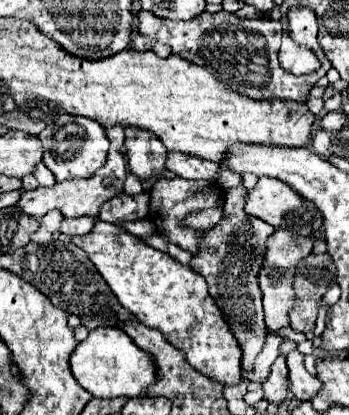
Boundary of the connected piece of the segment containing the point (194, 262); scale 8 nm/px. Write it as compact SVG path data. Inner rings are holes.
M237 185L225 191L225 207L221 221L203 233L199 253L193 255L189 267L201 273L207 279L209 295L215 299L221 309L225 321L235 333L241 349L243 349L243 371L253 369L253 361L259 355L265 343L265 321L263 321L263 305L261 305L261 289L257 275L263 267L263 257L267 249L267 237L275 233L275 227L251 217L243 211L245 207L245 187Z

